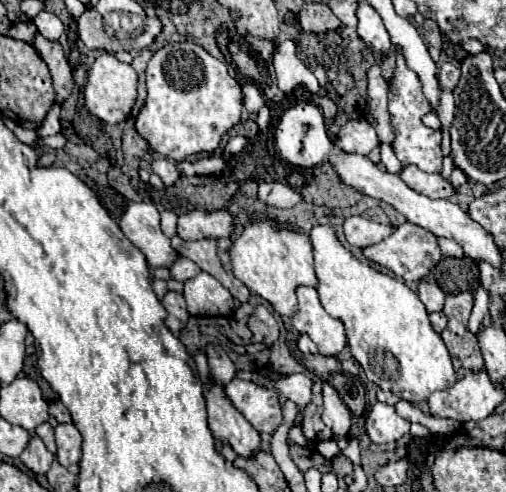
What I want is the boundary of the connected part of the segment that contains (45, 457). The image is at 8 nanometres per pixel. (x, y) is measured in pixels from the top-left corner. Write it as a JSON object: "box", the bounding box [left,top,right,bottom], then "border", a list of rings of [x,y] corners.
{"box":[19,433,53,473],"border":[[[31,433],[31,441],[27,443],[27,447],[25,447],[25,451],[21,453],[21,457],[19,457],[31,471],[35,471],[35,473],[45,473],[45,471],[49,471],[49,467],[51,467],[51,463],[53,463],[53,455],[47,451],[47,447],[43,445],[43,441],[39,439],[39,435],[35,435],[35,433]]]}

